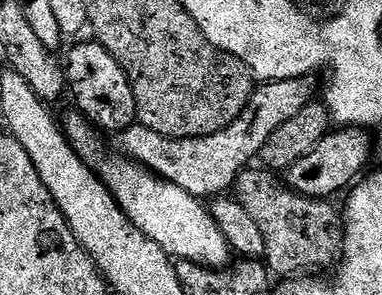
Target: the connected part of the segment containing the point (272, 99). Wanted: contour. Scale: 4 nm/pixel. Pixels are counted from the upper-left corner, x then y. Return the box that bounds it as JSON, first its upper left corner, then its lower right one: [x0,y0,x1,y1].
[117,78,315,201]

